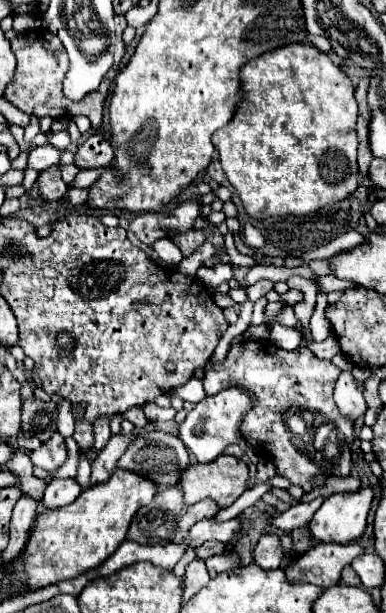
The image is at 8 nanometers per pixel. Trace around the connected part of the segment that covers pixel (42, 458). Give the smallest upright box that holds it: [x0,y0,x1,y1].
[31,432,67,472]

